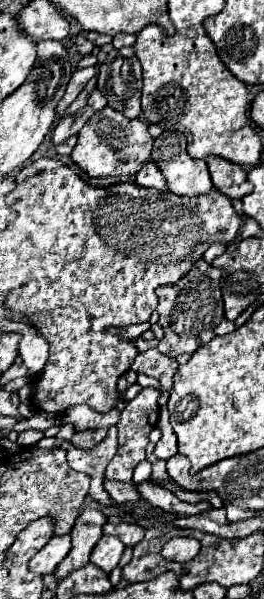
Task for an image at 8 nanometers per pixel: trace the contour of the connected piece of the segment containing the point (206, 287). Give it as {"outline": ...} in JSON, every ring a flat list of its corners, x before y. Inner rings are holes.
{"outline":[[199,259,193,269,175,285,157,287,159,297,159,325,165,331,157,351,165,355,181,355,181,353,195,353,199,347,209,343,215,333,213,329,223,321,223,297,219,287,221,271,211,267,205,259]]}

